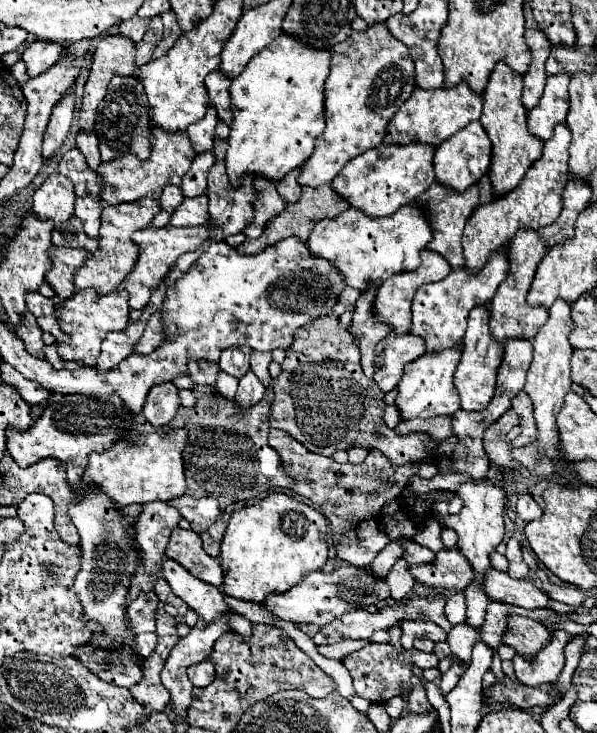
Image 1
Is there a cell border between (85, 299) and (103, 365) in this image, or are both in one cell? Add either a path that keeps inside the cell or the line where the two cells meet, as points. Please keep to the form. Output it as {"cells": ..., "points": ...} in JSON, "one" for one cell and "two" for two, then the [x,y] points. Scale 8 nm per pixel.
{"cells":"two","points":[[97,357],[100,355],[101,345],[102,342],[105,340],[105,335],[108,334],[108,332],[122,331],[123,329],[126,329],[130,322]]}

